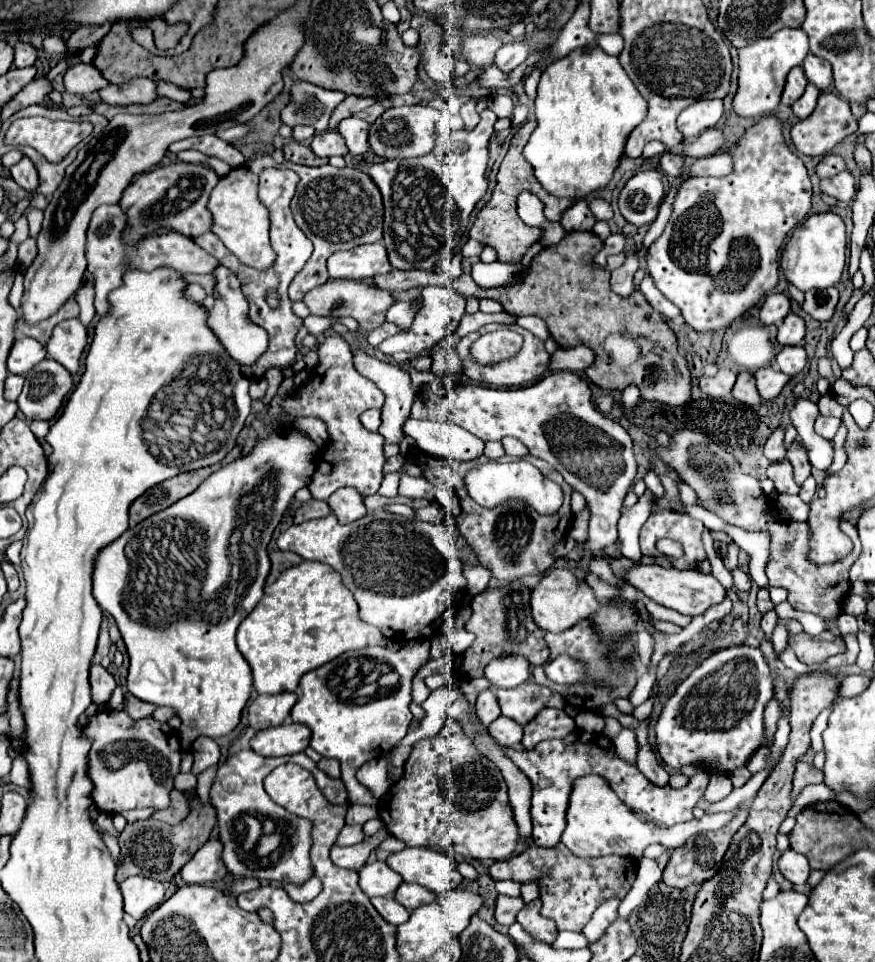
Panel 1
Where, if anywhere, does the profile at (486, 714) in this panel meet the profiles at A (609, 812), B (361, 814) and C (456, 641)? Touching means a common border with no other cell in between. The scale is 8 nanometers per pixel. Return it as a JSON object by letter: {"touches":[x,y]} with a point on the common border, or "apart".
{"A":"apart","B":"apart","C":"apart"}

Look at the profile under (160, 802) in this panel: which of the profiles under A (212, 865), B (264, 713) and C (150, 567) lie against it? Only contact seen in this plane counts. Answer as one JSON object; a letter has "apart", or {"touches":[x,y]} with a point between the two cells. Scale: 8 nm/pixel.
{"A":"apart","B":"apart","C":{"touches":[179,739]}}

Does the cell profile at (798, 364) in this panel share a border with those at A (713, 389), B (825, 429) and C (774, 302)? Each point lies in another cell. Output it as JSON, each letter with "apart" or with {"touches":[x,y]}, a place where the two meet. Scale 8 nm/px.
{"A":"apart","B":"apart","C":"apart"}

